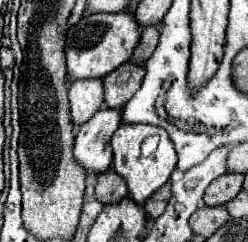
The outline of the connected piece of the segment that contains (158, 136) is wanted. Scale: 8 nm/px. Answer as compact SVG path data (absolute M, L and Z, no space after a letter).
M121 123L121 127L115 131L111 139L111 145L113 145L113 161L115 161L113 169L119 177L125 179L129 189L129 199L133 199L137 205L143 205L155 191L159 191L169 181L177 165L177 155L167 131L155 125Z

